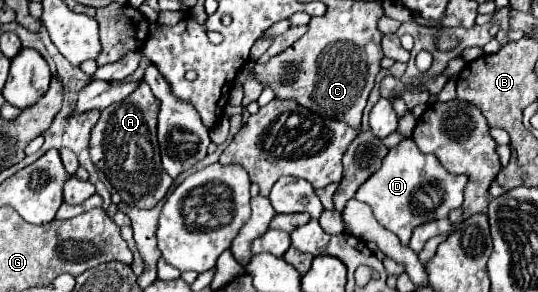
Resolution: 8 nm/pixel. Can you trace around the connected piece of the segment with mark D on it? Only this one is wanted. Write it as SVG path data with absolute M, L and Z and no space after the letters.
M411 138L397 144L397 148L389 150L381 168L357 190L355 198L371 206L377 222L393 232L401 244L409 244L413 230L429 220L445 218L449 210L459 208L463 202L467 178L449 174L435 154L421 154Z

